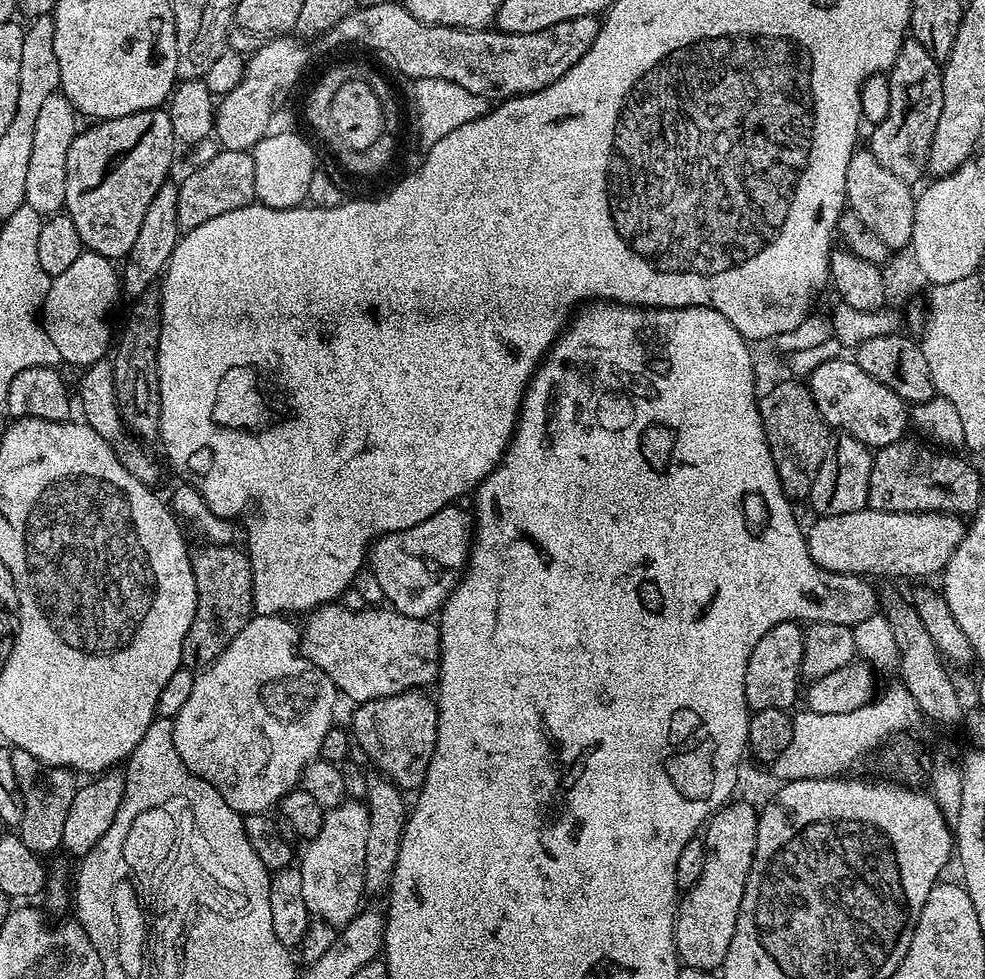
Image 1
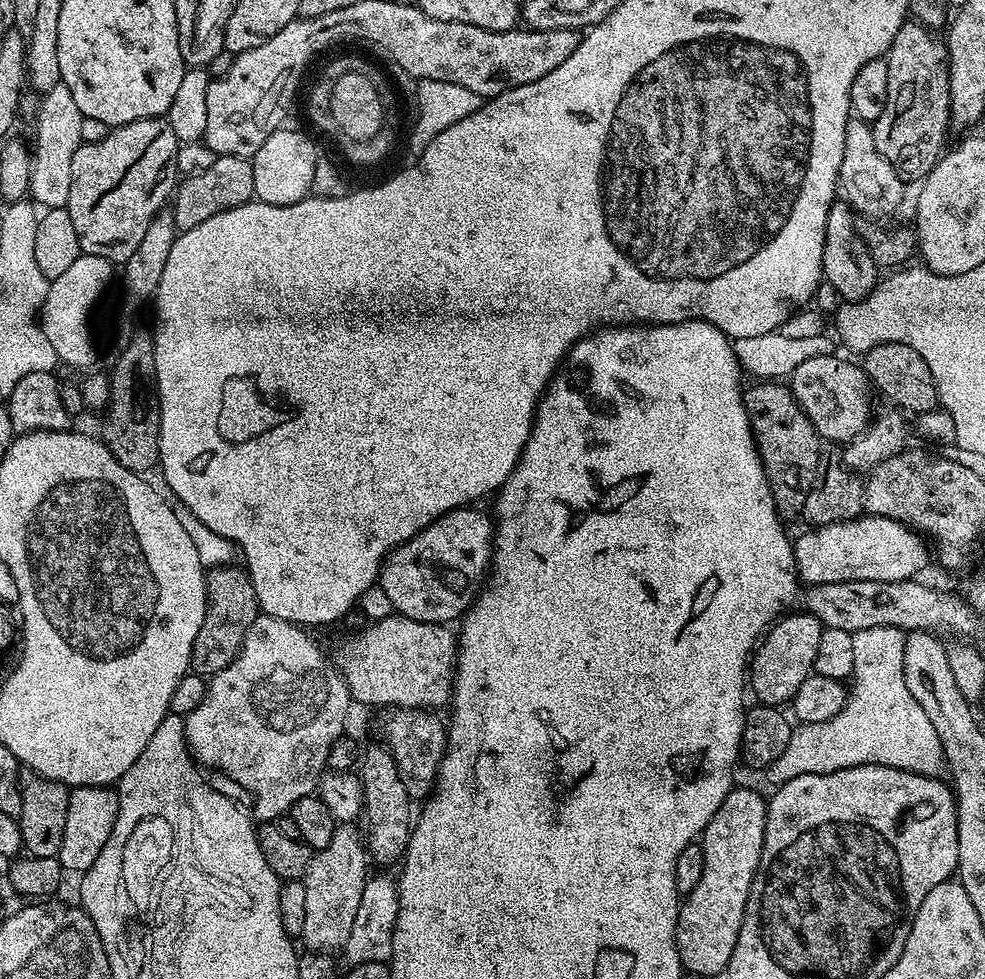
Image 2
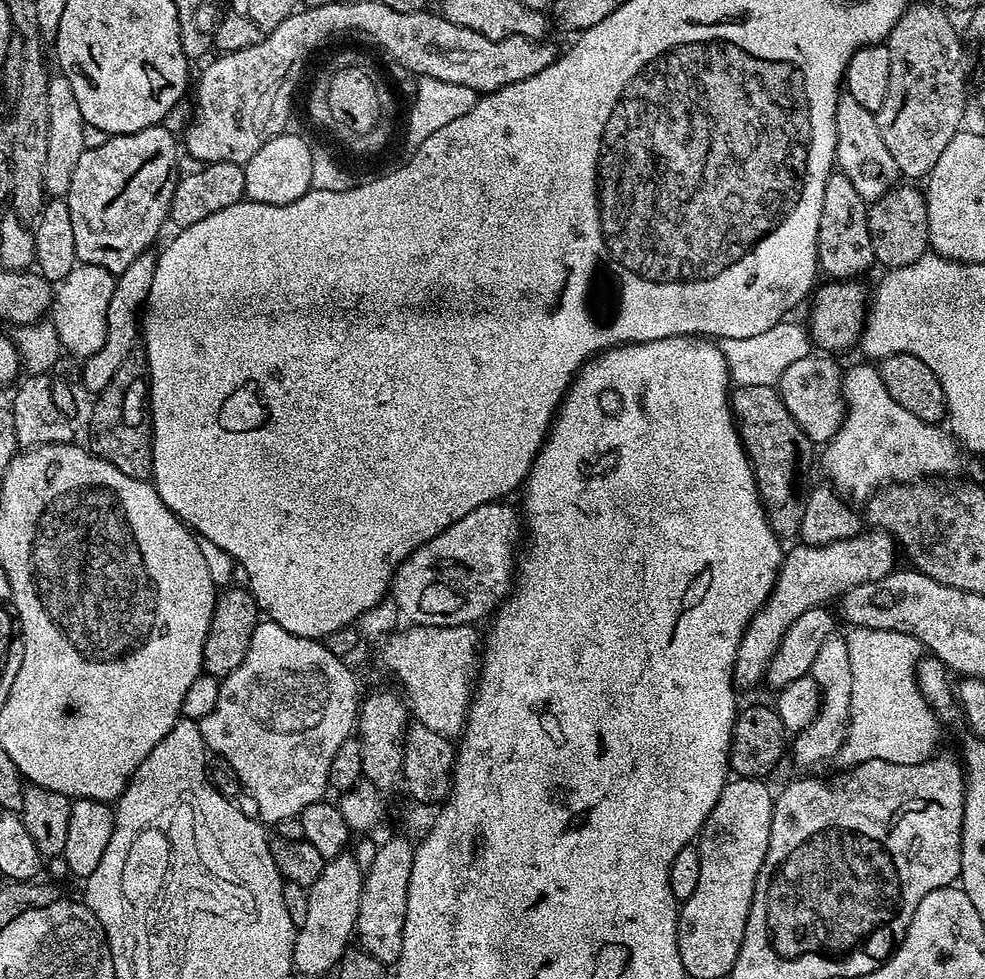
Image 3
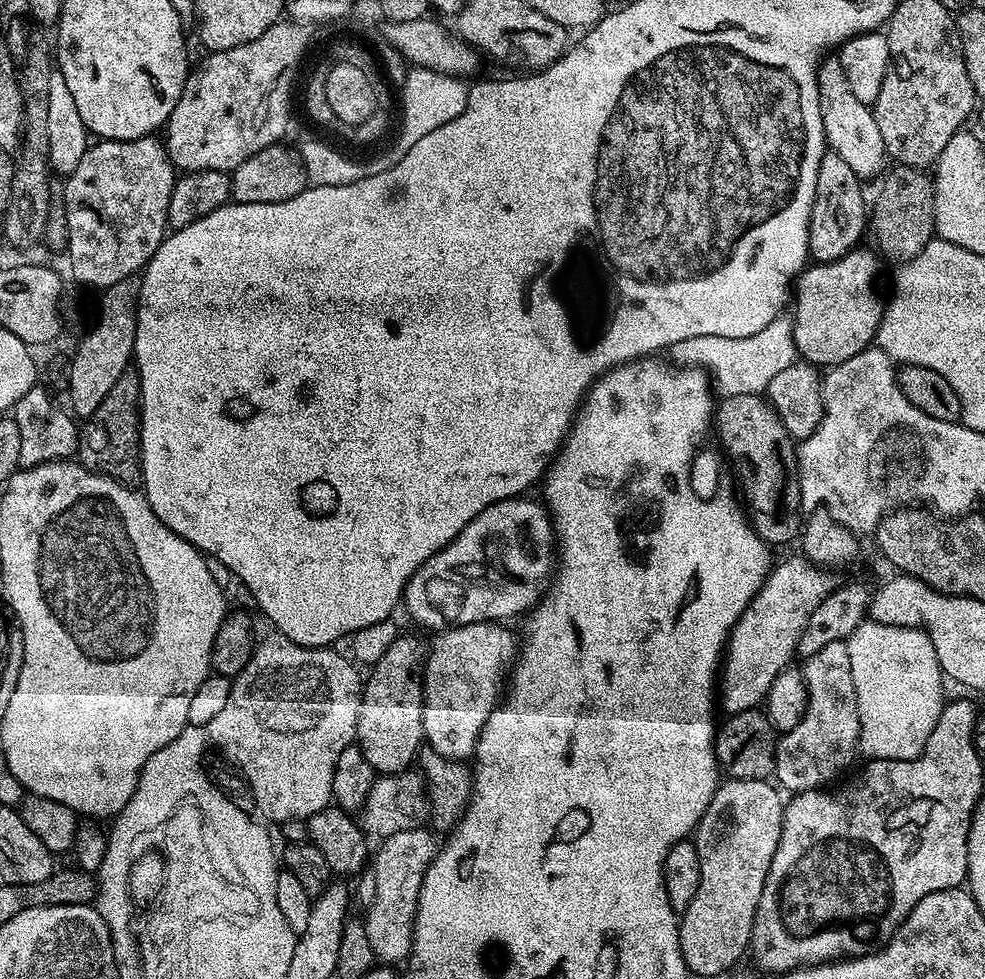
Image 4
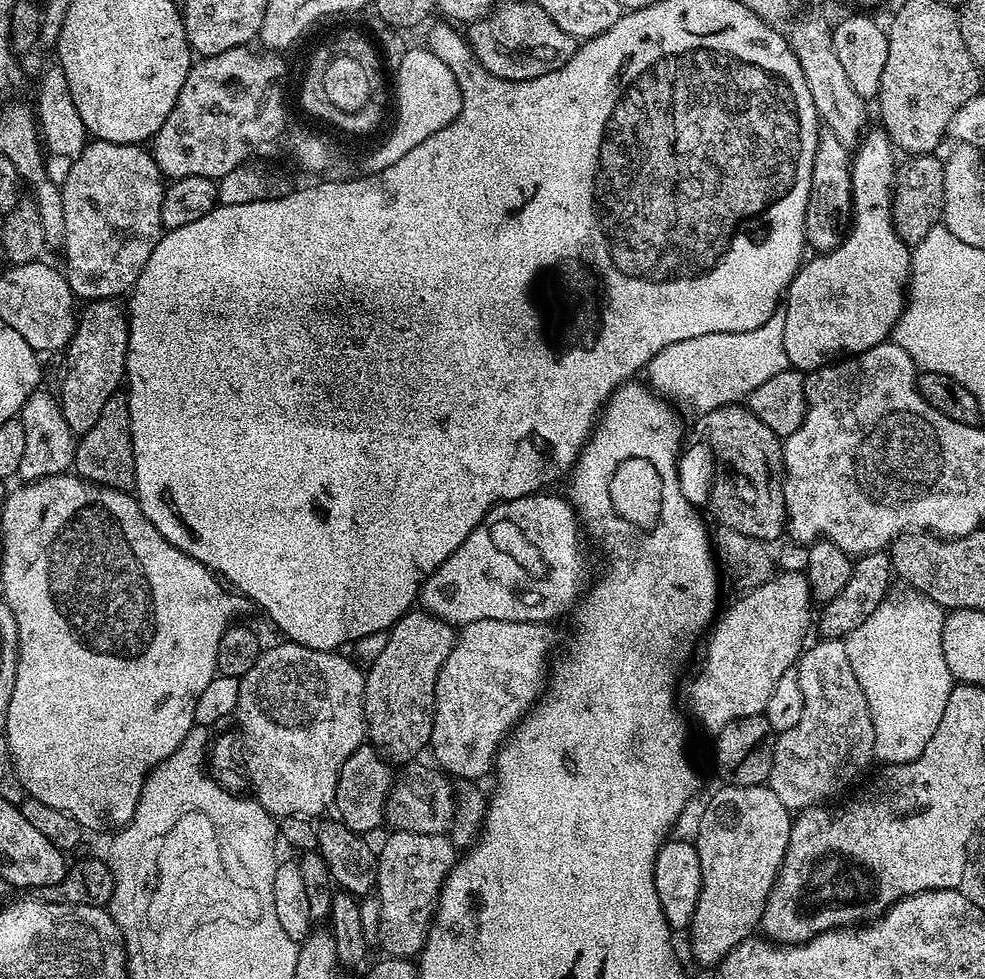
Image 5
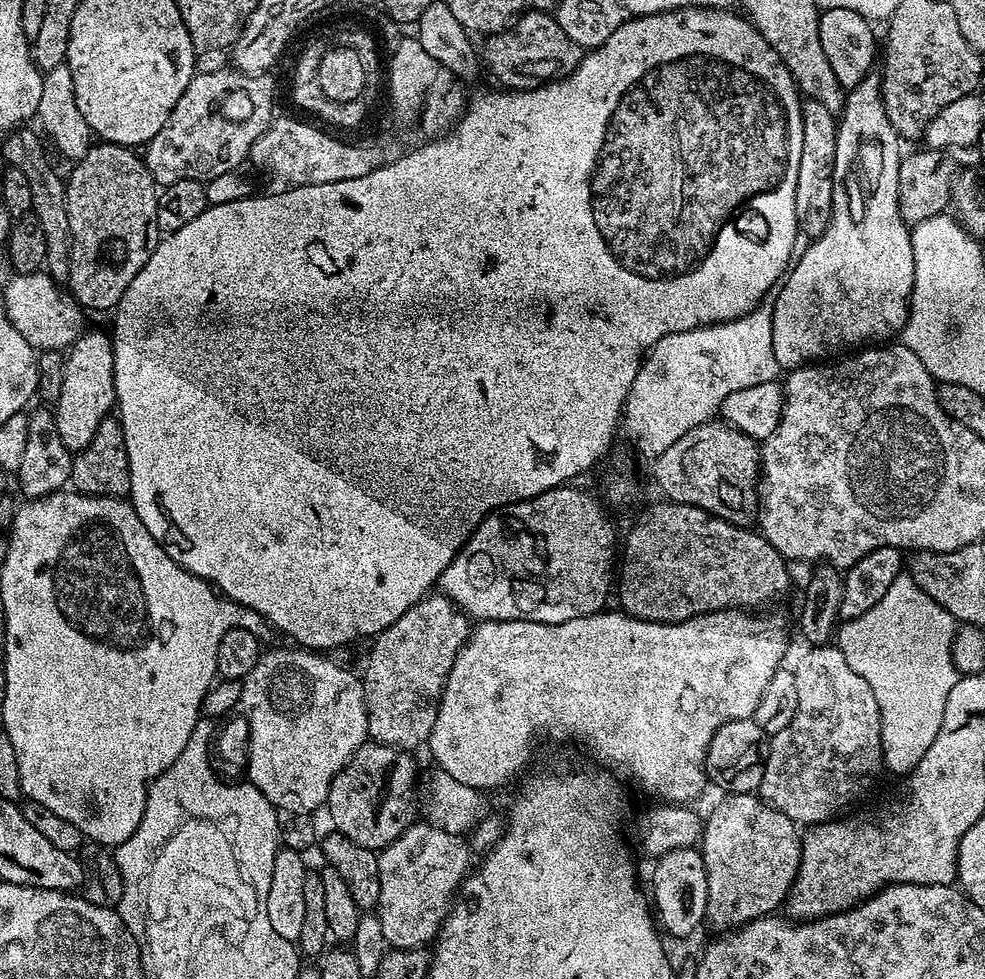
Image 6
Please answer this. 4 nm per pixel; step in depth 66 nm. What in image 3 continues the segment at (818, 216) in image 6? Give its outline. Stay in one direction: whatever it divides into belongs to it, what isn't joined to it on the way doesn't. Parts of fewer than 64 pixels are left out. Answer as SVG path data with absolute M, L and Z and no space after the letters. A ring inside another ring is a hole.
M839 170L833 171L826 182L826 194L822 194L822 218L818 222L816 239L816 263L825 277L834 280L855 280L863 277L868 267L876 264L874 246L868 229L869 205L860 197L850 178Z

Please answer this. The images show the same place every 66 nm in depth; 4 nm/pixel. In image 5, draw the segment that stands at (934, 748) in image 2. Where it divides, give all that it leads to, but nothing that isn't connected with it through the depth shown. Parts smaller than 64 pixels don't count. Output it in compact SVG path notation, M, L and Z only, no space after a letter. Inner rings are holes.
M907 586L901 589L901 592L889 591L887 600L881 602L878 610L844 640L850 670L854 670L854 678L858 678L862 694L866 694L866 706L870 706L874 756L877 761L884 760L880 762L885 765L905 764L926 750L926 742L930 742L934 730L938 730L938 722L942 722L942 713L946 711L946 698L950 698L954 687L950 666L946 666L946 654L942 650L945 609L926 598L926 594Z

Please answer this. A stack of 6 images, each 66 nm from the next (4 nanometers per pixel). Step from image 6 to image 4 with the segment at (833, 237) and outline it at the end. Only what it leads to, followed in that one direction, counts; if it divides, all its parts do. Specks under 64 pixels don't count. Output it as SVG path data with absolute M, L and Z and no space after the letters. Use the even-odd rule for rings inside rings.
M861 246L846 253L829 264L813 263L805 267L794 284L794 304L796 309L790 313L794 346L801 361L817 366L831 366L846 362L846 358L854 358L862 350L866 350L875 341L876 331L884 317L885 301L880 300L880 292L876 289L876 271L880 264L876 261L875 251L867 252Z

